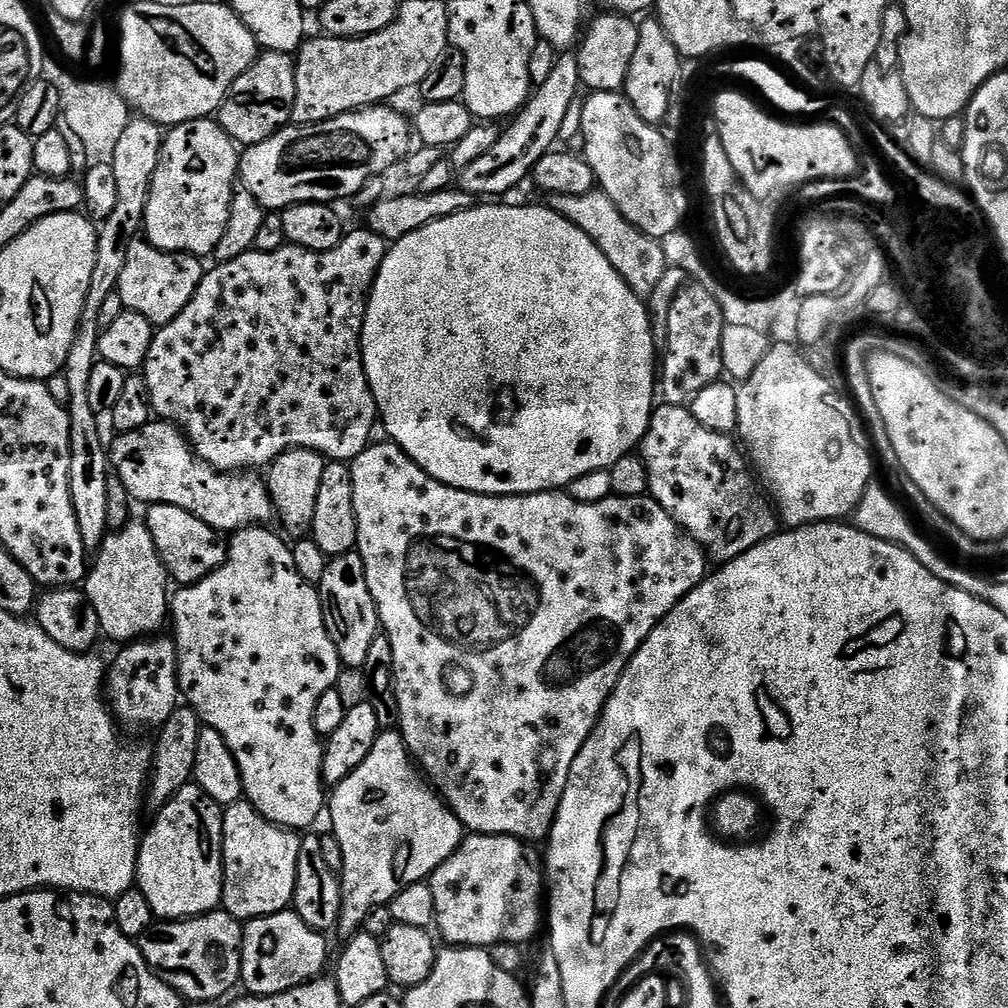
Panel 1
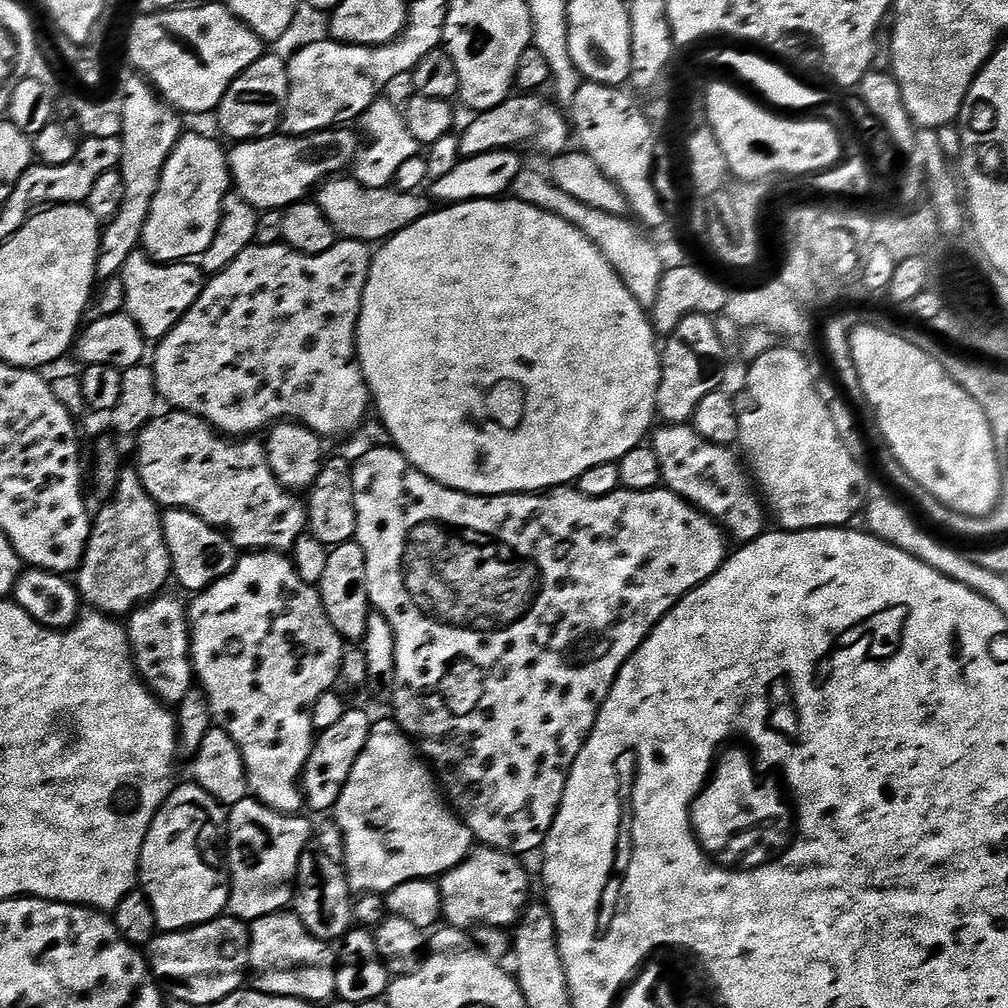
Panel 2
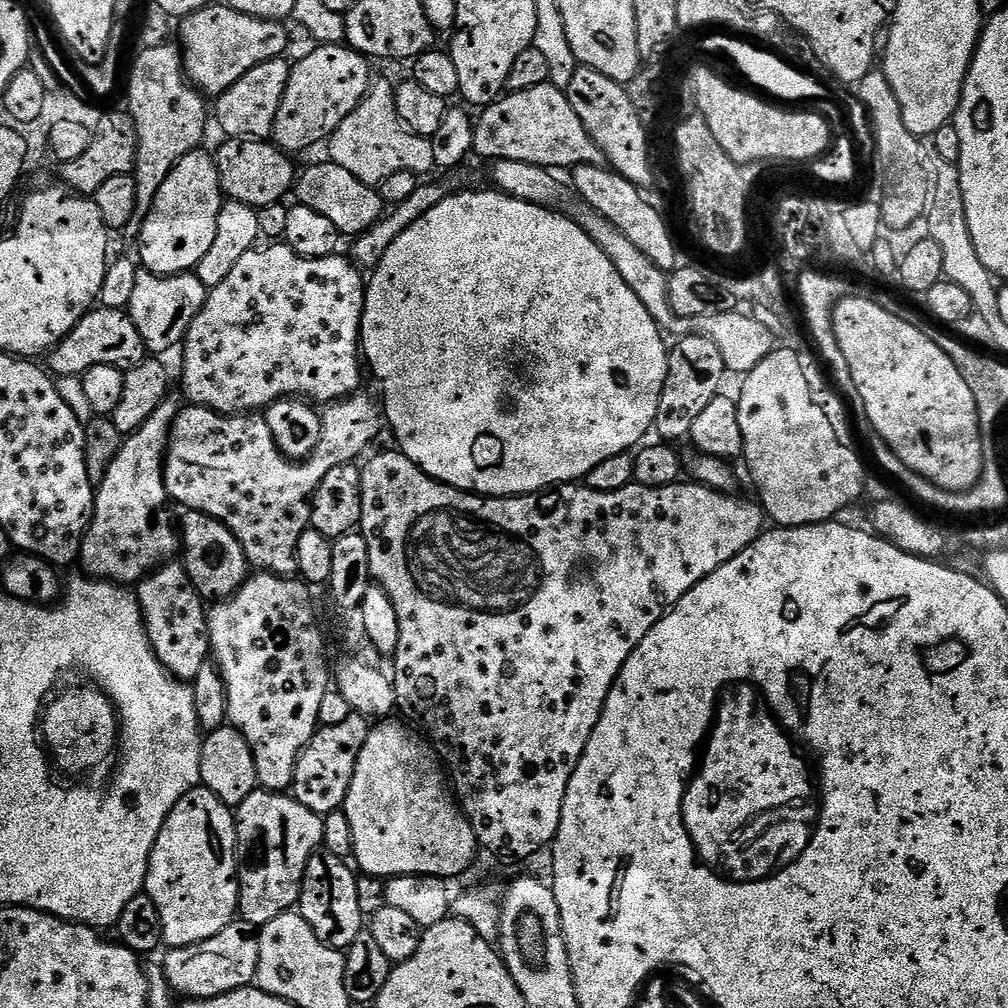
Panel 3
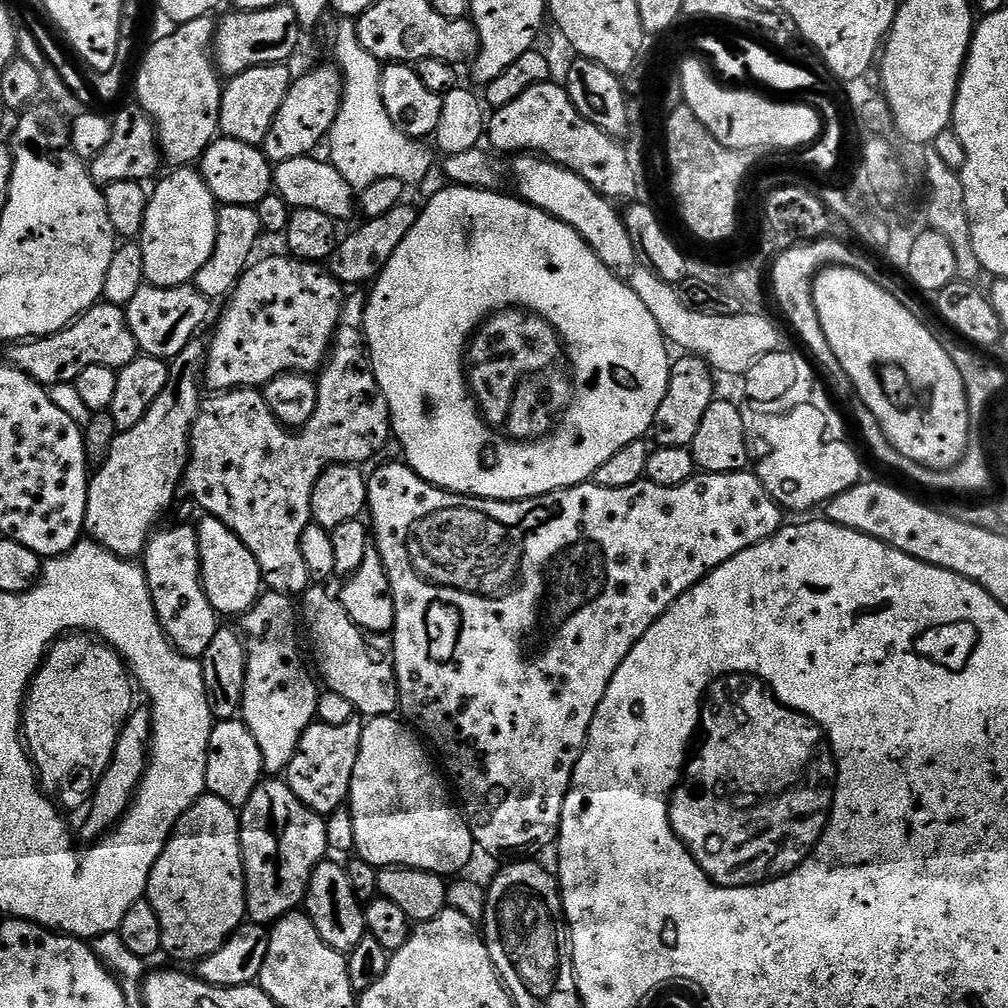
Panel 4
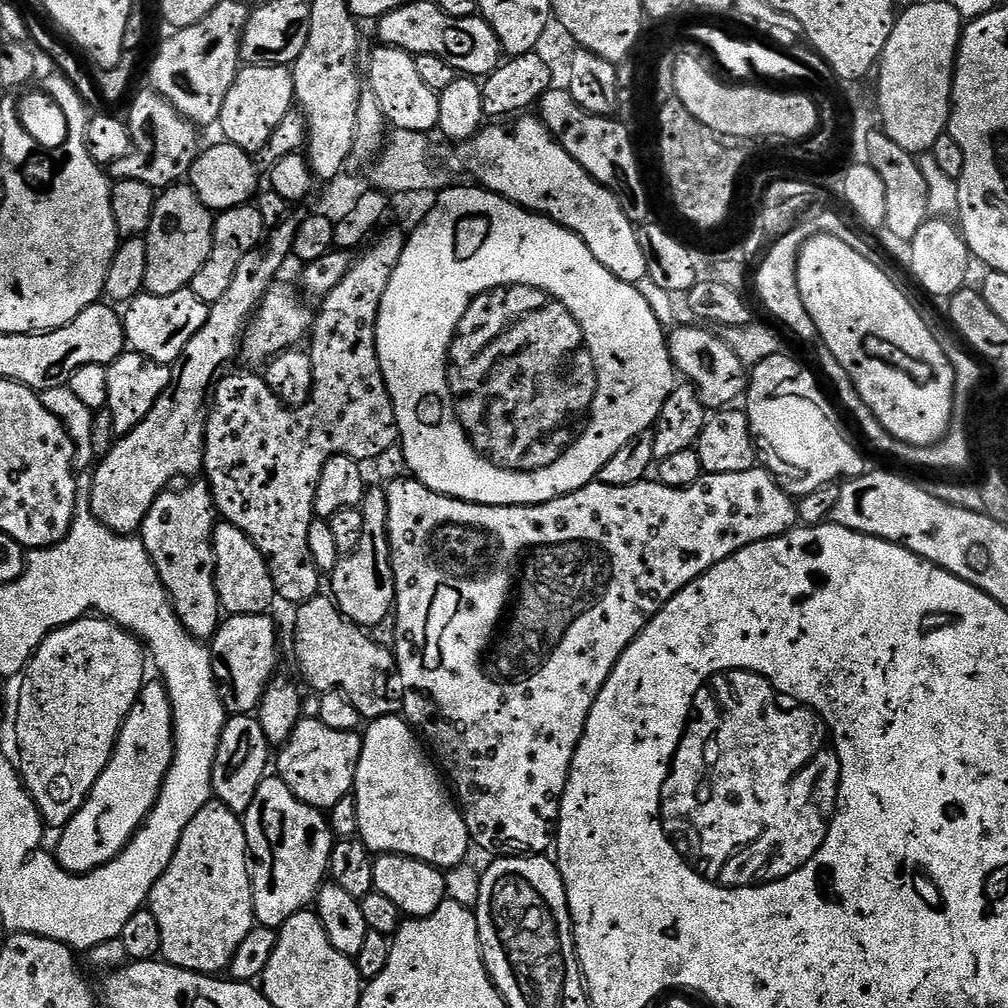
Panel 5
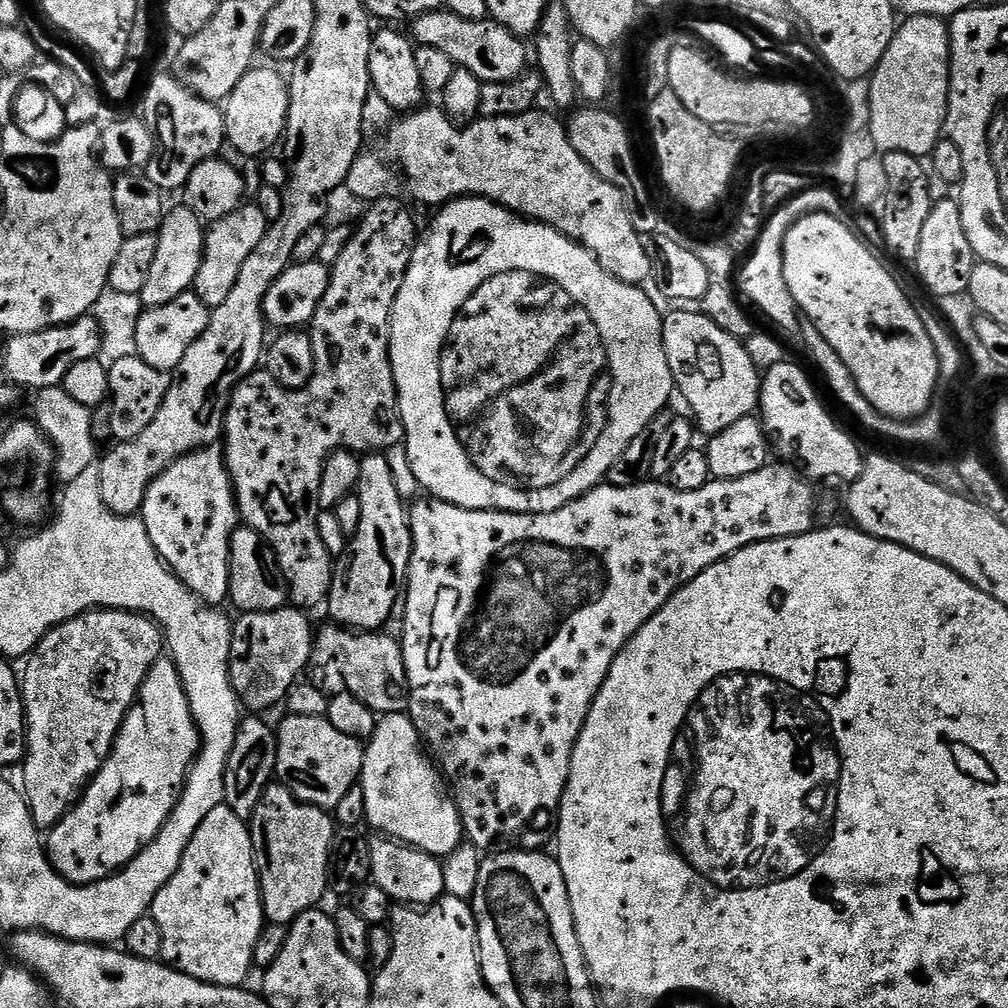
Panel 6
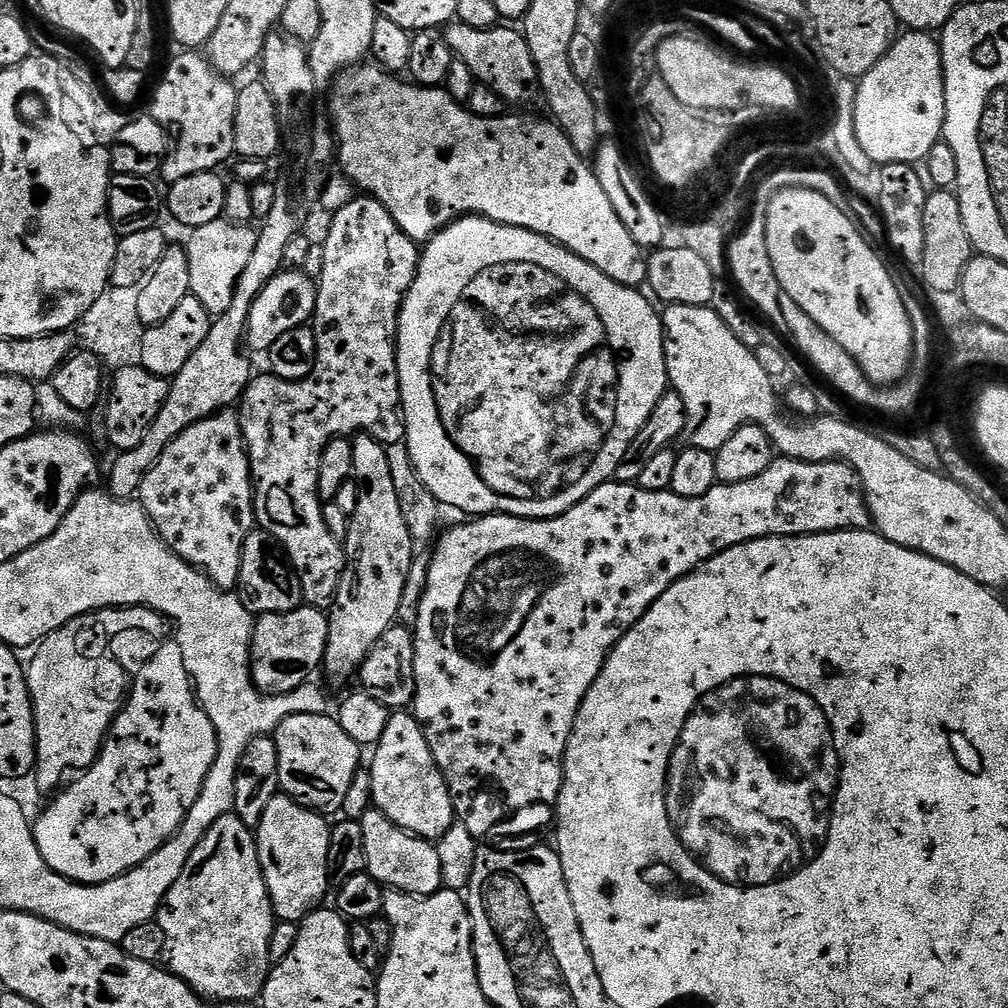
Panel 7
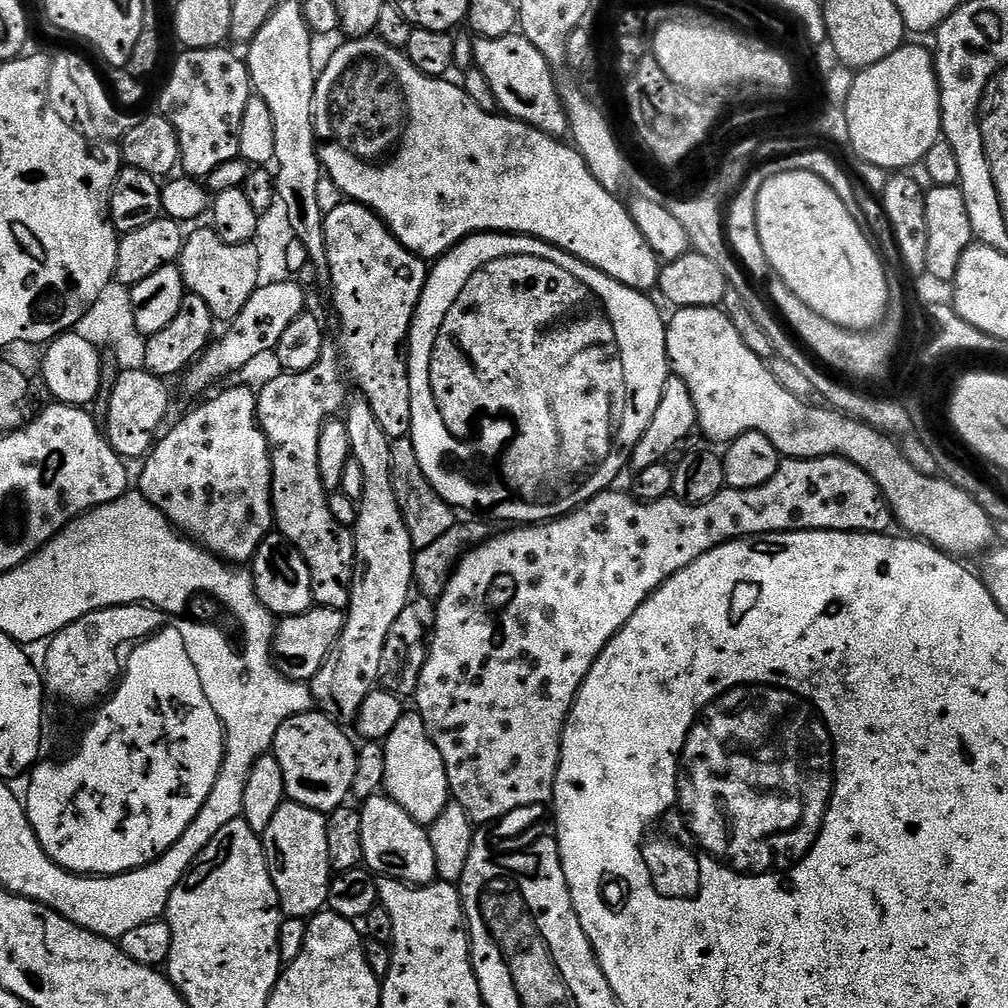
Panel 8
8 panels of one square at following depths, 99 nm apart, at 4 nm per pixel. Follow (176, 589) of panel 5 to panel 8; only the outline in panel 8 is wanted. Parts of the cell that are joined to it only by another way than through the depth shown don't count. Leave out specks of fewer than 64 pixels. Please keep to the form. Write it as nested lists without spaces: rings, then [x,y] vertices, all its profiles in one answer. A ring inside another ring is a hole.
[[[228,388],[225,392],[218,393],[213,400],[198,405],[189,416],[182,417],[172,429],[169,427],[157,439],[152,451],[148,453],[143,461],[143,464],[145,463],[144,469],[140,472],[140,484],[138,484],[138,491],[172,523],[177,532],[187,536],[193,544],[199,544],[200,547],[205,548],[213,556],[233,566],[247,565],[251,561],[253,554],[258,550],[258,546],[274,528],[272,514],[272,456],[268,453],[268,439],[265,438],[259,422],[256,421],[256,397],[257,393],[253,389],[251,392],[248,388]]]

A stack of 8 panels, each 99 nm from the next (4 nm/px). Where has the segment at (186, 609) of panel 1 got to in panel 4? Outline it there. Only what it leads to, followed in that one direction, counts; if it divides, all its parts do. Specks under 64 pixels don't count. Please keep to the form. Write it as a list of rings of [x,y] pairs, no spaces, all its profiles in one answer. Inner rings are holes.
[[[265,591],[249,612],[243,613],[242,636],[248,650],[244,701],[240,712],[244,725],[262,750],[265,773],[287,773],[302,734],[316,720],[318,684],[304,665],[300,636],[296,633],[298,608],[293,597]]]

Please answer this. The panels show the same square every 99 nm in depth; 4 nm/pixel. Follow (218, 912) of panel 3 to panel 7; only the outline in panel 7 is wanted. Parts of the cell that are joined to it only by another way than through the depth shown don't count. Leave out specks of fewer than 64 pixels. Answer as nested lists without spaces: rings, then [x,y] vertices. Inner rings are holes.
[[[235,814],[218,818],[218,822],[214,822],[206,832],[206,838],[194,846],[194,854],[190,854],[178,882],[170,886],[160,905],[158,923],[166,933],[167,967],[172,975],[186,981],[197,996],[208,1002],[225,1000],[228,1004],[240,1004],[255,996],[257,999],[264,991],[274,964],[271,942],[278,921],[264,881],[253,829],[243,824]]]

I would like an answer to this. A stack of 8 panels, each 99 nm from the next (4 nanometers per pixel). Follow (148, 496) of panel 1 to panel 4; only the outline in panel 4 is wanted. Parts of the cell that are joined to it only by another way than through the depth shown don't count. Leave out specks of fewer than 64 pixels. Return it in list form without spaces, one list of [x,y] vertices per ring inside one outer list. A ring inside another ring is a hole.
[[[349,295],[345,299],[344,308],[340,311],[340,325],[336,328],[336,339],[332,341],[327,361],[318,376],[316,386],[318,390],[318,406],[314,410],[310,422],[305,424],[299,431],[289,430],[280,424],[278,418],[274,418],[270,406],[266,406],[263,395],[254,388],[233,388],[231,392],[218,392],[205,395],[200,406],[200,413],[197,414],[196,420],[192,424],[192,443],[188,450],[188,469],[184,472],[182,481],[183,491],[192,492],[197,506],[202,510],[201,513],[218,518],[243,542],[246,550],[250,550],[250,554],[254,554],[254,558],[258,562],[263,583],[271,591],[282,594],[283,596],[300,598],[303,597],[304,593],[310,587],[310,577],[306,570],[306,561],[302,558],[302,550],[300,549],[300,535],[302,534],[302,530],[306,530],[306,526],[312,518],[312,491],[314,490],[314,482],[318,482],[320,475],[332,464],[363,465],[365,463],[363,460],[370,459],[375,452],[383,453],[387,449],[390,443],[390,437],[392,436],[392,415],[388,413],[388,403],[384,395],[380,393],[380,387],[376,384],[376,376],[372,373],[370,361],[366,355],[366,345],[364,343],[365,303],[366,300],[363,295]]]

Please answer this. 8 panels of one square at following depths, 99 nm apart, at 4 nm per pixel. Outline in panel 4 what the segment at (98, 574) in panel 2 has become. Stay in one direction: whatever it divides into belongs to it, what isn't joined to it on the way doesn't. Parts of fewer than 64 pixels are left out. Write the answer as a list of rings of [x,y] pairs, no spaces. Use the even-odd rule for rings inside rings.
[[[203,339],[190,341],[168,365],[168,384],[154,398],[154,406],[146,410],[146,418],[130,430],[119,433],[113,438],[112,448],[103,465],[91,473],[88,481],[86,498],[86,518],[84,527],[87,535],[102,545],[108,552],[113,552],[123,560],[143,557],[144,547],[148,544],[153,532],[157,531],[164,508],[172,504],[176,488],[181,487],[184,472],[188,469],[188,450],[192,443],[192,424],[200,413],[202,403],[202,380],[206,359],[206,344]]]

